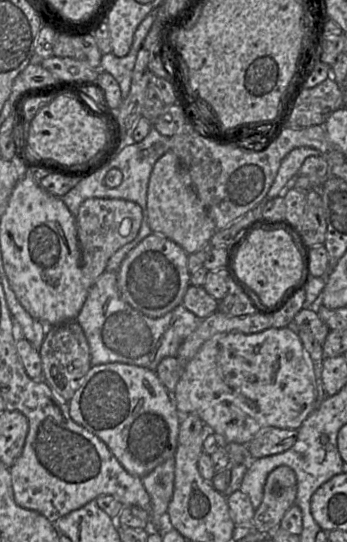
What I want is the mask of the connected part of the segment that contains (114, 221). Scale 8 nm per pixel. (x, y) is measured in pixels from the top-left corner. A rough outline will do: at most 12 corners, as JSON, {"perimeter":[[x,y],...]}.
{"perimeter":[[82,202],[75,222],[84,275],[95,281],[135,239],[142,209]]}

